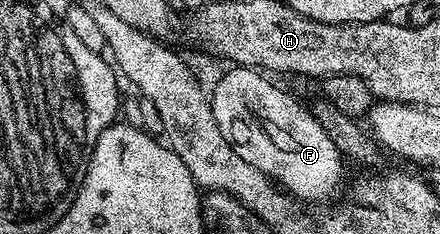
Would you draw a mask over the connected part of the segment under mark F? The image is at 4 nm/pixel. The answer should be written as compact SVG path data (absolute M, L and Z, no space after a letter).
M251 66L229 68L213 90L211 86L215 124L219 124L219 132L227 136L238 156L259 168L294 199L323 200L338 188L345 160L312 109L300 106L269 78Z

